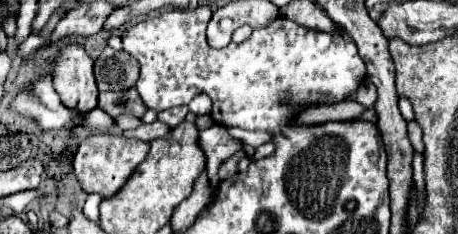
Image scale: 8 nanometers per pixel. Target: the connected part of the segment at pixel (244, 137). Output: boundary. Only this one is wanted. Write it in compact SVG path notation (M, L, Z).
M226 127L226 129L230 131L230 137L240 141L244 147L246 145L258 147L258 145L270 141L270 133L264 133L264 131L244 131L244 129L238 129L238 127Z

